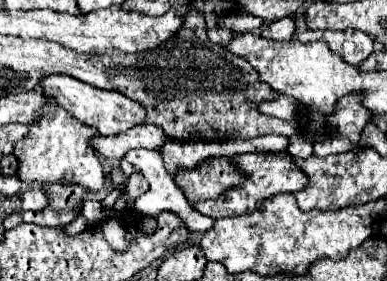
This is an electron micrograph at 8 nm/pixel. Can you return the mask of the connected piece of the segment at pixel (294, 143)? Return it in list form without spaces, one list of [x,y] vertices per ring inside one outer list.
[[[297,134],[297,136],[289,138],[287,152],[291,152],[295,158],[309,158],[313,154],[313,144],[311,144],[309,138]]]

